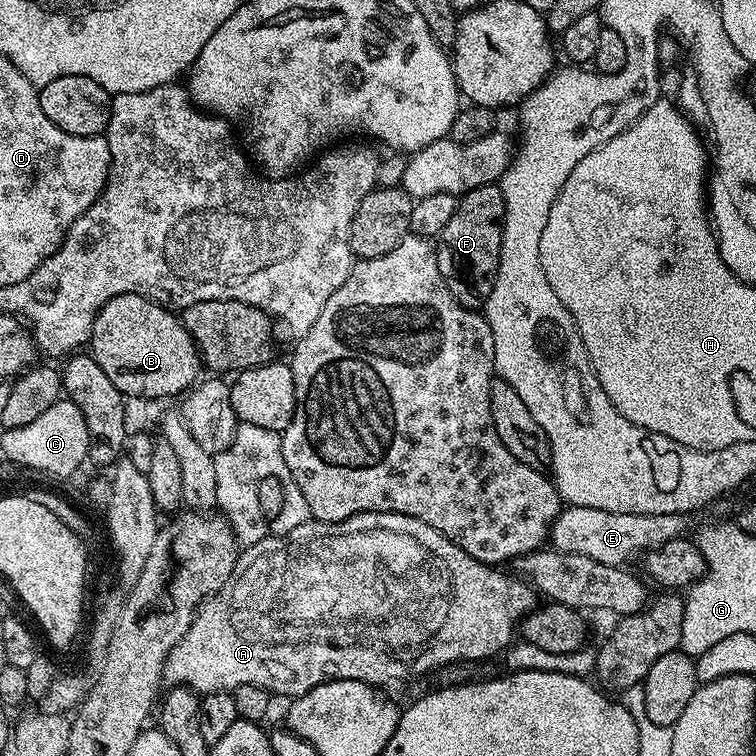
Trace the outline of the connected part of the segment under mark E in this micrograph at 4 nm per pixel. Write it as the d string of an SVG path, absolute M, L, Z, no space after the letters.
M565 507L556 515L552 524L550 544L557 552L582 554L586 558L594 558L594 562L602 562L606 566L631 565L631 560L652 548L662 546L671 540L681 539L685 535L684 520L679 511L670 514L622 514L601 508Z

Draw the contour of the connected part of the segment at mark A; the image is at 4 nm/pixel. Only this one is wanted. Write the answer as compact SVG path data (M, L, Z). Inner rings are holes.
M359 512L336 524L324 520L308 520L304 525L285 536L268 534L256 545L243 549L236 559L234 570L220 592L201 604L190 630L170 650L164 663L163 683L168 686L190 688L197 694L206 692L232 692L238 686L262 686L277 697L295 698L314 690L314 686L327 680L361 680L373 686L388 686L395 680L408 680L435 668L445 669L450 664L464 660L484 660L487 656L499 657L513 643L514 629L520 621L537 607L538 593L527 580L491 564L483 564L462 550L448 536L443 536L434 526L426 526L418 518L397 512Z

